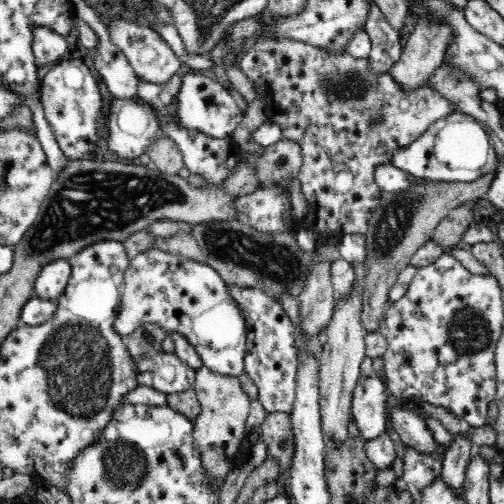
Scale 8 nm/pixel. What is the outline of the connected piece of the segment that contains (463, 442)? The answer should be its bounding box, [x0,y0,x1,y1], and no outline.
[440,433,472,494]

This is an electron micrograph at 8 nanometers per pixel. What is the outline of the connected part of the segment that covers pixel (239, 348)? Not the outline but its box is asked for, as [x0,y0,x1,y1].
[113,249,247,377]

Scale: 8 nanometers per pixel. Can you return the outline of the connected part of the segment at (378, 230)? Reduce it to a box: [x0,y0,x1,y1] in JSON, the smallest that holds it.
[360,171,494,337]

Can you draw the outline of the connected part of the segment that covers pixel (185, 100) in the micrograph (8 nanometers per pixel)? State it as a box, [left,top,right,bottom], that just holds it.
[172,69,245,138]

